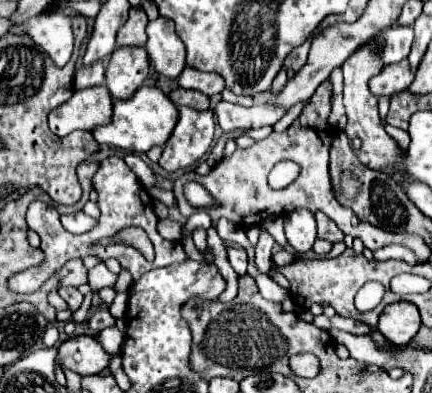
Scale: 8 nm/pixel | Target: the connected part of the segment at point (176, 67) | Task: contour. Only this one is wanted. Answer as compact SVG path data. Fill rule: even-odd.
M165 16L147 24L147 44L151 66L169 78L177 78L185 68L185 46L175 34L173 22Z

